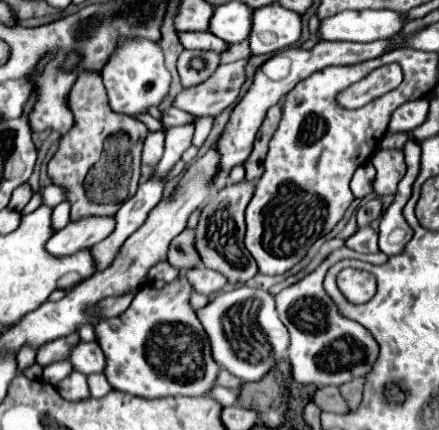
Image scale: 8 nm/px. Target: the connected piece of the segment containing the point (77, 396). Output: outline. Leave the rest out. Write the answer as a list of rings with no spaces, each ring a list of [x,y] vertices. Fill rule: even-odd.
[[[74,371],[66,379],[62,379],[56,389],[68,401],[82,401],[82,399],[90,397],[90,393],[86,389],[86,375],[82,375],[78,371]]]

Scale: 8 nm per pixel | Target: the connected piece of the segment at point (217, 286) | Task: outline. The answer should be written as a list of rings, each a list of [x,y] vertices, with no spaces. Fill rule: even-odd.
[[[200,265],[196,269],[188,271],[188,281],[194,287],[194,291],[202,293],[202,295],[214,295],[218,291],[222,291],[226,287],[226,277],[222,277],[220,273]]]

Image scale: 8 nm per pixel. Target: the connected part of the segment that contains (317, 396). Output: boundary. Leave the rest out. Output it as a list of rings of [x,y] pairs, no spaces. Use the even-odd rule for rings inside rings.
[[[320,387],[314,395],[312,401],[322,405],[322,411],[332,411],[332,413],[350,413],[348,403],[340,395],[338,387]]]

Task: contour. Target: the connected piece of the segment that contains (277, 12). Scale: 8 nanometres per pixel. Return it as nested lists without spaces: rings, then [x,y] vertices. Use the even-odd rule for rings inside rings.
[[[280,3],[266,5],[266,7],[252,11],[252,23],[254,23],[254,27],[252,27],[252,33],[248,39],[252,55],[266,55],[266,53],[282,51],[282,49],[294,45],[302,35],[302,17],[298,13],[292,13],[290,9],[284,9]]]

